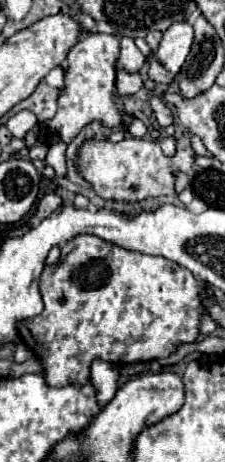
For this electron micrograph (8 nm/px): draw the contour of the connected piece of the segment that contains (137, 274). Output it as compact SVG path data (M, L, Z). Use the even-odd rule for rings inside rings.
M81 234L75 240L69 240L63 246L63 280L61 276L57 276L59 264L55 266L47 266L41 274L41 282L39 282L39 290L43 296L43 312L39 316L33 316L29 320L23 320L19 324L19 334L23 344L27 344L27 348L33 350L35 356L39 356L41 364L43 364L43 376L47 380L47 384L51 386L63 386L63 384L85 384L89 378L89 366L93 360L103 360L109 362L113 366L121 366L121 364L135 364L135 362L151 362L157 358L167 358L179 344L185 342L195 342L197 334L199 334L199 320L203 314L207 314L205 306L201 304L199 292L201 292L201 282L187 272L187 268L179 266L179 264L171 264L171 260L163 260L163 256L147 256L141 252L127 252L127 248L119 248L117 244L107 244L107 240L99 238L99 236L91 236L91 234Z

